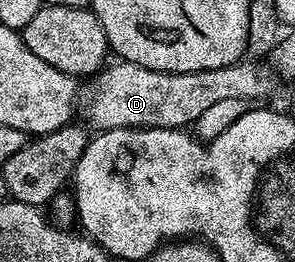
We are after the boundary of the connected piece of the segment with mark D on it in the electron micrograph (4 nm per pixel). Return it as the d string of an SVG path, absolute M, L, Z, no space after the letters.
M242 59L227 67L190 73L155 71L130 61L118 60L117 65L110 64L104 71L98 72L92 82L93 90L85 105L85 113L90 121L88 124L97 131L185 129L197 122L203 111L208 111L213 104L220 103L223 99L256 102L256 97L267 96L279 84L279 78L272 68L264 64L256 65L249 60Z

